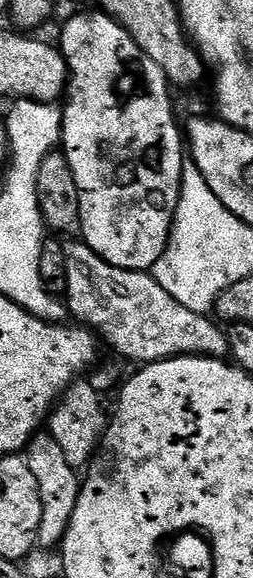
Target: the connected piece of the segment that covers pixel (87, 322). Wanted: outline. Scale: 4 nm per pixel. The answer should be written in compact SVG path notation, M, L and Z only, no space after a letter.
M84 241L66 242L64 249L66 287L63 295L67 300L68 314L72 318L74 315L78 324L99 337L104 346L106 343L111 350L118 351L123 358L130 359L136 365L158 363L160 359L176 359L183 355L203 355L210 359L225 359L229 355L228 334L220 331L208 314L200 315L179 305L179 301L175 301L175 297L171 297L171 293L167 293L167 289L163 289L152 274L119 269L99 258Z

